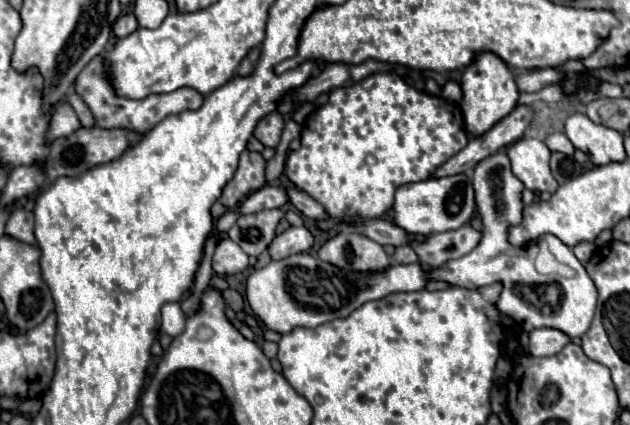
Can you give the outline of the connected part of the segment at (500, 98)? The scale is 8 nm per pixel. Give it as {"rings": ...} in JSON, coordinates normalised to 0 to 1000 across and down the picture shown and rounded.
{"rings":[[[762,122],[762,132],[756,132],[756,141],[749,141],[749,151],[743,151],[743,160],[737,160],[730,198],[733,198],[733,216],[737,216],[737,235],[733,235],[737,292],[740,292],[740,306],[756,320],[768,315],[790,282],[797,282],[803,268],[810,268],[825,226],[813,165],[784,122]]]}

